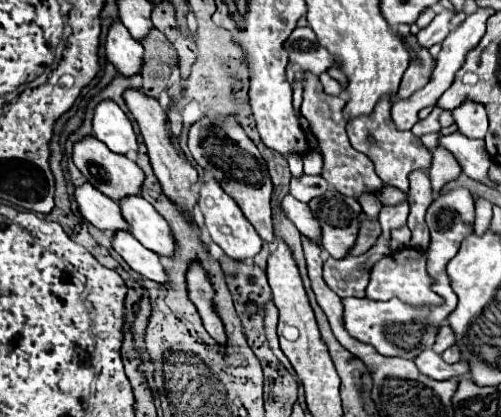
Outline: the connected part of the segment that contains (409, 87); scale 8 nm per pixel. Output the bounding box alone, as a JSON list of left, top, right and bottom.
[398,36,434,98]

